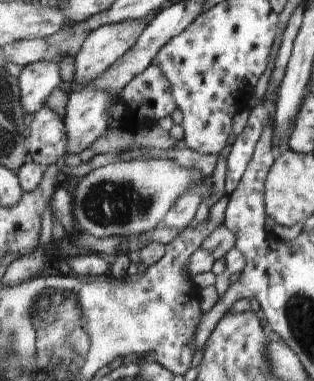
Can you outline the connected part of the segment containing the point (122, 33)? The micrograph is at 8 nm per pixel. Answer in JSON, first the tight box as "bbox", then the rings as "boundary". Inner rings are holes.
{"bbox":[75,19,146,84],"boundary":[[[143,19],[103,25],[91,31],[75,57],[75,84],[86,84],[107,71],[135,46],[146,29]]]}

